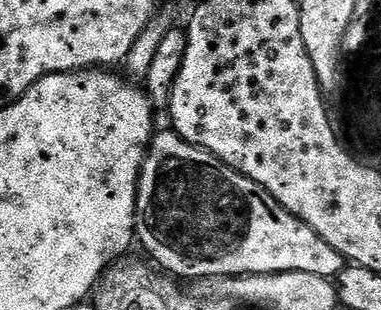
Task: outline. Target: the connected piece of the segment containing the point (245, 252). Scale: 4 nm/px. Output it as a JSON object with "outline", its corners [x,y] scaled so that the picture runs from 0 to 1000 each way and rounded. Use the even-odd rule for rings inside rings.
{"outline":[[[420,416],[386,477],[386,513],[365,552],[365,629],[354,648],[362,790],[375,790],[396,816],[394,842],[420,874],[488,903],[769,877],[887,900],[906,839],[885,800],[853,787],[822,735],[769,700],[727,642],[696,619],[696,606],[685,606],[685,594],[601,542],[543,484],[496,465],[457,416],[436,416]]]}

